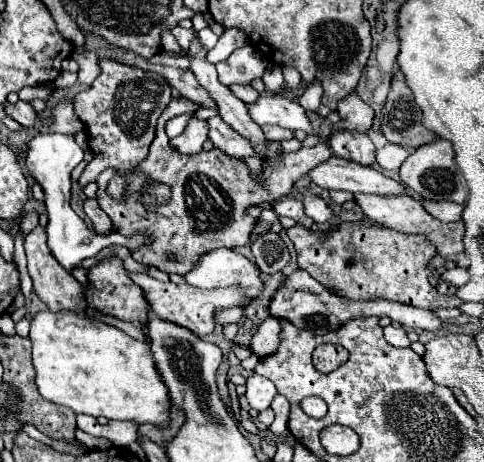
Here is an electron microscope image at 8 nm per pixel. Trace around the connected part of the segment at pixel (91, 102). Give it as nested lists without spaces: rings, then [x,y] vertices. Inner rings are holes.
[[[100,60],[98,66],[100,74],[94,84],[74,98],[74,112],[86,126],[90,150],[96,154],[82,172],[78,184],[84,188],[94,182],[100,172],[115,168],[117,173],[109,183],[107,193],[120,201],[127,185],[126,178],[136,172],[142,160],[146,160],[148,148],[154,140],[156,120],[168,106],[172,88],[164,76],[158,76],[158,72],[144,72],[142,68],[130,68],[114,60]]]

